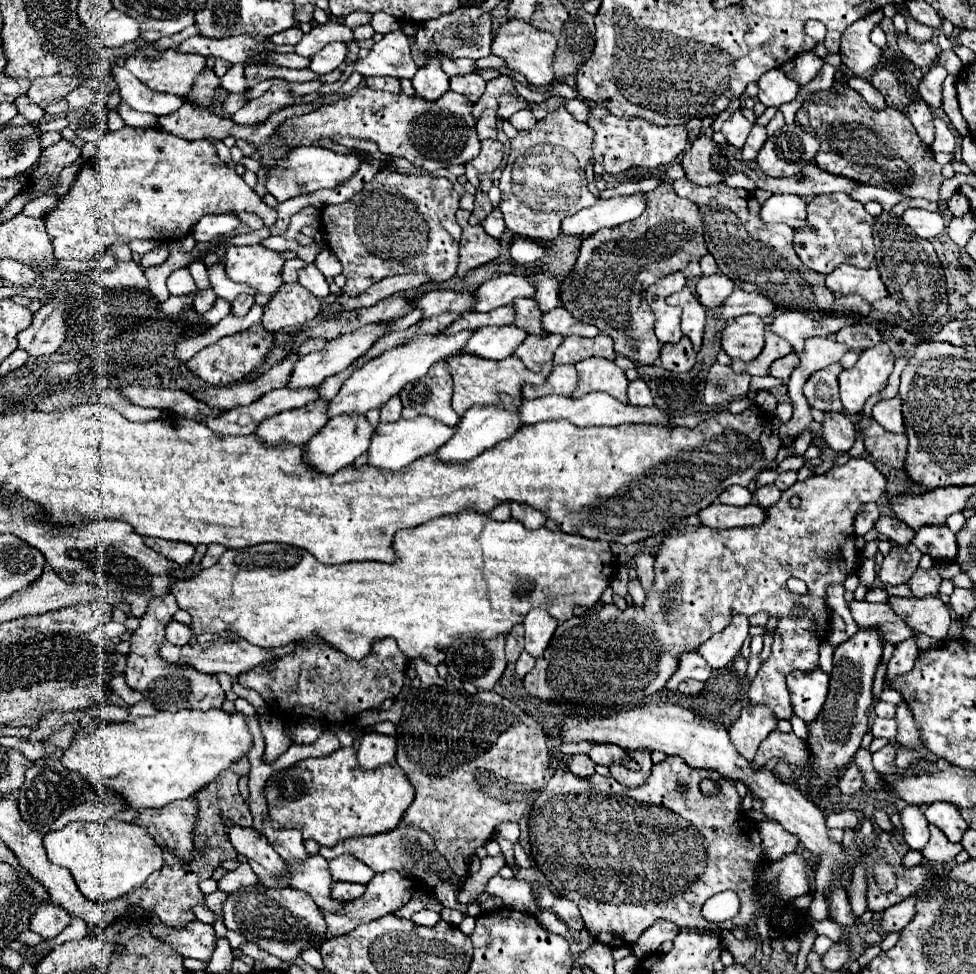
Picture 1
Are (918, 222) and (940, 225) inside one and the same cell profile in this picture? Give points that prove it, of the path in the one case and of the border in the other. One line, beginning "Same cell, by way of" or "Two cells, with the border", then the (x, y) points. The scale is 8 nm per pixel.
Same cell, by way of (929, 224)

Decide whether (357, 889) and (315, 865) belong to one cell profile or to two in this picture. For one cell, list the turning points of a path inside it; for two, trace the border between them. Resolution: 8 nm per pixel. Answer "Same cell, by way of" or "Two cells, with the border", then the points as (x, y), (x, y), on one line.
Two cells, with the border (333, 882), (331, 887), (331, 897), (335, 897), (335, 899), (338, 899), (339, 901), (344, 901), (345, 903)

